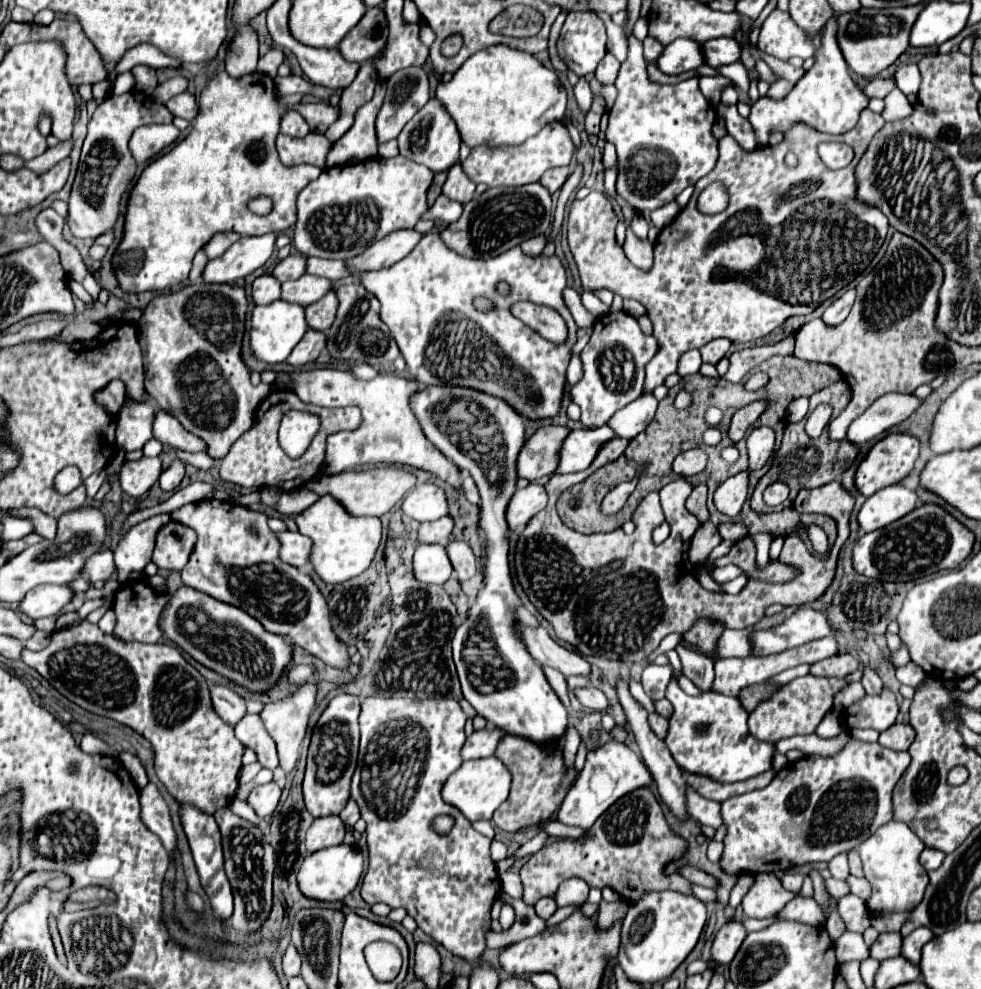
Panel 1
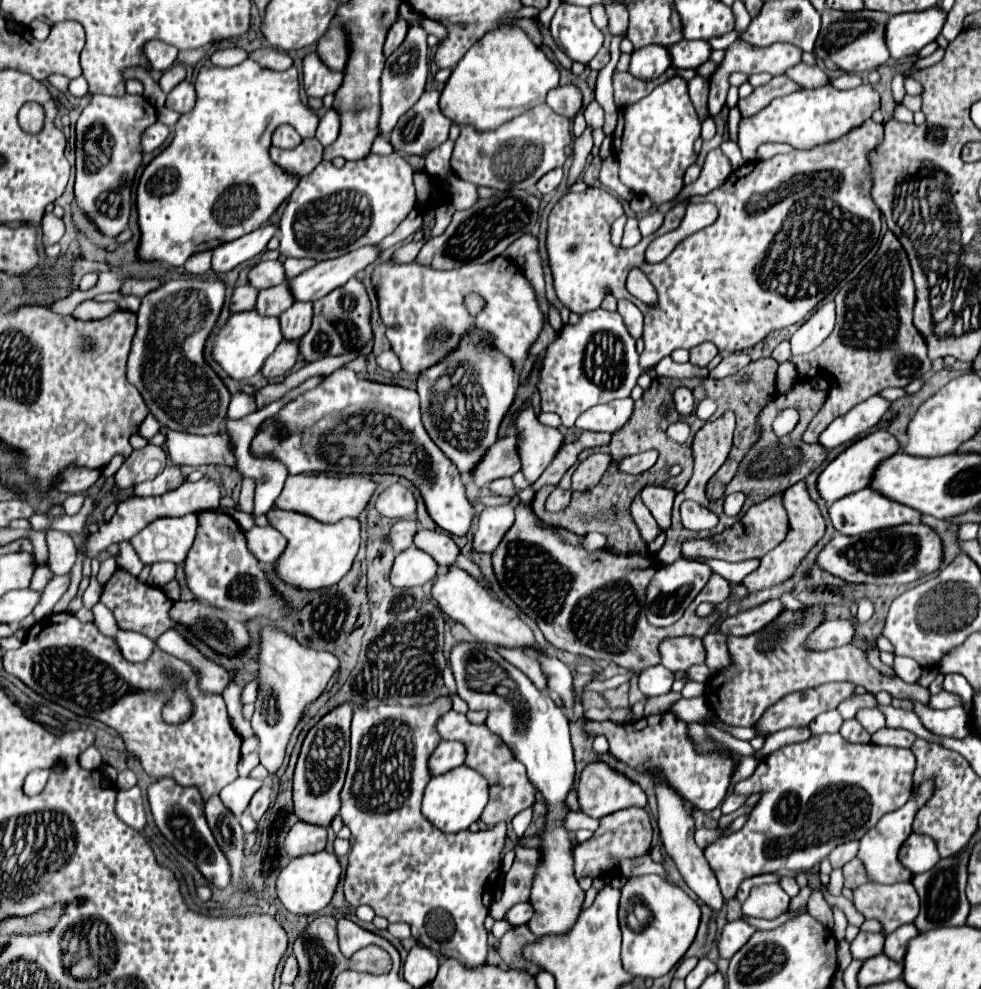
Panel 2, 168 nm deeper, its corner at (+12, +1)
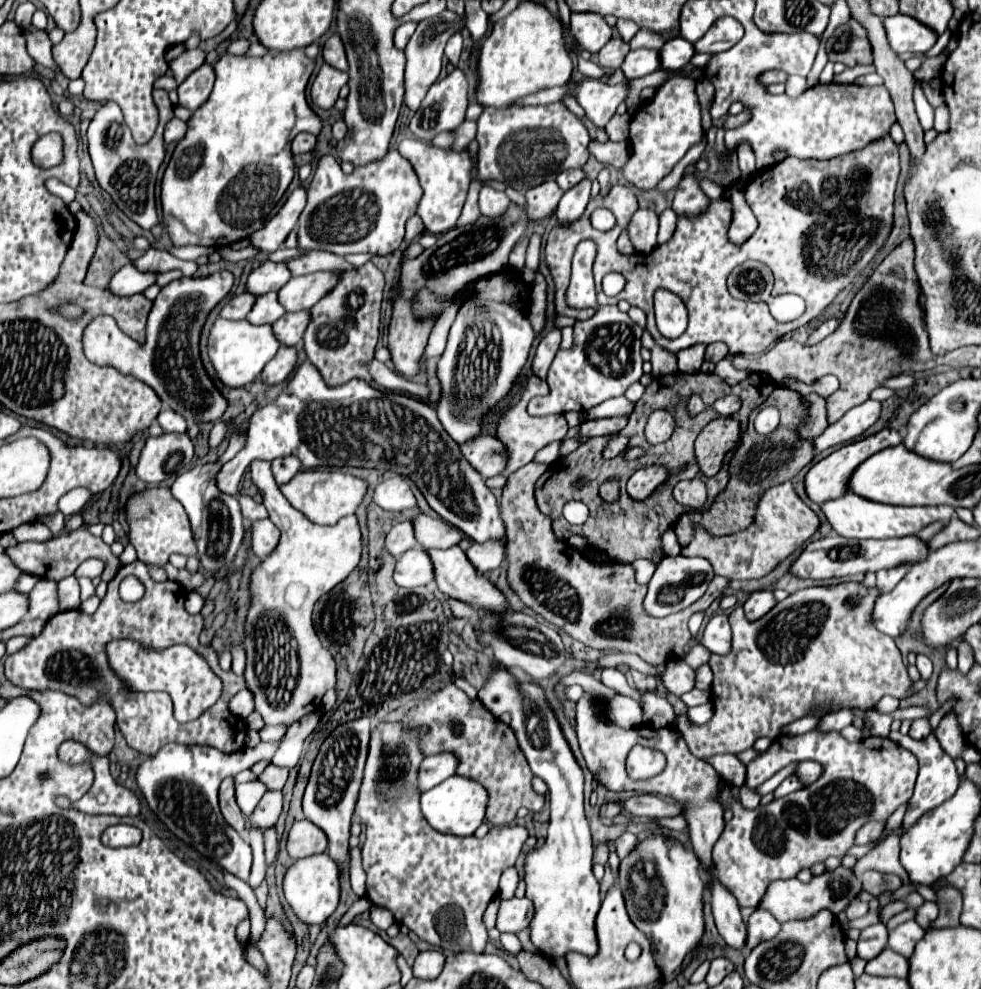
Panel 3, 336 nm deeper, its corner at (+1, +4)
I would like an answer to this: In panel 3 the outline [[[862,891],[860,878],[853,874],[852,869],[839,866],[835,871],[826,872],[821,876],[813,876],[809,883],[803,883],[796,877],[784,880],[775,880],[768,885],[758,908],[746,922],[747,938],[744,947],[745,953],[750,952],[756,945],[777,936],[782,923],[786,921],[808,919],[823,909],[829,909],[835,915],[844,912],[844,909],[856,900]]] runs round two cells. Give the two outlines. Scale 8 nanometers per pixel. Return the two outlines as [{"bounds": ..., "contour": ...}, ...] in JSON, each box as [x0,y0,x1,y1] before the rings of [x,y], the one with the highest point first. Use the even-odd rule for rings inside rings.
[{"bounds":[758,866,862,924],"contour":[[[839,866],[832,873],[826,872],[818,877],[813,876],[809,883],[803,883],[796,877],[773,881],[765,890],[758,908],[771,913],[781,924],[786,923],[786,921],[808,919],[823,909],[829,909],[837,915],[844,912],[852,900],[856,900],[855,898],[860,891],[862,891],[860,878],[853,874],[852,869]]]},{"bounds":[745,908,781,953],"contour":[[[756,908],[746,922],[747,938],[745,953],[750,952],[756,945],[777,936],[781,923],[764,909]]]}]

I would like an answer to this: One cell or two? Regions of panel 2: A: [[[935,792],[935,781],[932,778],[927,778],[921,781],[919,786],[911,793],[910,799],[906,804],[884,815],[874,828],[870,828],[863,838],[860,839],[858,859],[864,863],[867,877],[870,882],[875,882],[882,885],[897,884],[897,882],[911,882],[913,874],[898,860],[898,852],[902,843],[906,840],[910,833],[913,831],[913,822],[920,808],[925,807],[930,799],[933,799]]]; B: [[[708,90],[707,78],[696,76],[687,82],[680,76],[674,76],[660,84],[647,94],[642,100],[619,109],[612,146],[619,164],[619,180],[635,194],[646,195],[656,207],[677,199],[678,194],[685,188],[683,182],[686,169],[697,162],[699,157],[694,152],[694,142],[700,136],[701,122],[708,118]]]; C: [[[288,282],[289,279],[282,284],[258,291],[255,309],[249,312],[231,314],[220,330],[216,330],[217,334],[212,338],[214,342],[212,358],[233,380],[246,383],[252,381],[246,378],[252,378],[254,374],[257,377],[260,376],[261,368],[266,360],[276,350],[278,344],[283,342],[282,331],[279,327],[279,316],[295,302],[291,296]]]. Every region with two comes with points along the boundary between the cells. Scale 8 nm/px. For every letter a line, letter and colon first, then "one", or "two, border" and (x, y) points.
A: one
B: two, border (687, 82), (688, 97), (700, 122)
C: two, border (254, 311), (261, 315), (278, 317)

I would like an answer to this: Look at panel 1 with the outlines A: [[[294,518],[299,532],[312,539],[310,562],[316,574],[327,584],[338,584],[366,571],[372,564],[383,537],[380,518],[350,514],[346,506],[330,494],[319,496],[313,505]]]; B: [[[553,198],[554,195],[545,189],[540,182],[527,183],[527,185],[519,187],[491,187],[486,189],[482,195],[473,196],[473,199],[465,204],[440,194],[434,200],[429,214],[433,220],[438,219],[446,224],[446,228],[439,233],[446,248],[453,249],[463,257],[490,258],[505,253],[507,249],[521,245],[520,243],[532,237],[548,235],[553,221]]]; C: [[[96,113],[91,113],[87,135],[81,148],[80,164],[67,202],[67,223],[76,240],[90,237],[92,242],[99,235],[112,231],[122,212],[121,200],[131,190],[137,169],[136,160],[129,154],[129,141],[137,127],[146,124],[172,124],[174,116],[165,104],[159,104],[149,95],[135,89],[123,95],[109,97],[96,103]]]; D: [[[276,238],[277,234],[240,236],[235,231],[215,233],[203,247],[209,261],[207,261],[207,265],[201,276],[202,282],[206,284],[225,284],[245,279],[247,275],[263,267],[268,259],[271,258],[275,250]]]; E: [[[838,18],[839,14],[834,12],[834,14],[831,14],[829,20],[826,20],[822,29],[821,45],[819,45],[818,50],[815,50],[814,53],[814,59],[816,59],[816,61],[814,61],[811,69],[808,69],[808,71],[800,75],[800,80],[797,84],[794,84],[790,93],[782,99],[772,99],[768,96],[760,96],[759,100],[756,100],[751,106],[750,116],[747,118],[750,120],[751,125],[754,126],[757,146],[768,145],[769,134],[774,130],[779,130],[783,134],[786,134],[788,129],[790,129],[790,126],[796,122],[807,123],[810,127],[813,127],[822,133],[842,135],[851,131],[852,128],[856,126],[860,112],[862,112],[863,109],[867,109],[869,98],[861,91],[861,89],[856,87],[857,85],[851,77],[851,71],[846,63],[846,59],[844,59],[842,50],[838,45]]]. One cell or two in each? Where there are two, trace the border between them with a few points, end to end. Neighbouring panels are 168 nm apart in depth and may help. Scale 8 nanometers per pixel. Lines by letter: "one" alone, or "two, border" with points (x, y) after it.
A: one
B: two, border (463, 204), (459, 217), (446, 225)
C: one
D: two, border (241, 237), (221, 254), (208, 259)
E: one

